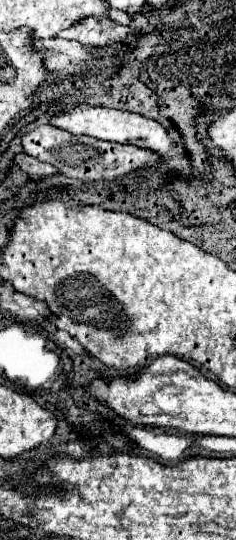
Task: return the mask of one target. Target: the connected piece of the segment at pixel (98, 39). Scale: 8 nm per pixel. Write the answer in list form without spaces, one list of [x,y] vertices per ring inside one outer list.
[[[81,19],[69,29],[61,31],[57,37],[79,41],[81,45],[89,47],[103,47],[109,43],[123,41],[127,35],[127,27],[113,25],[109,19]]]

